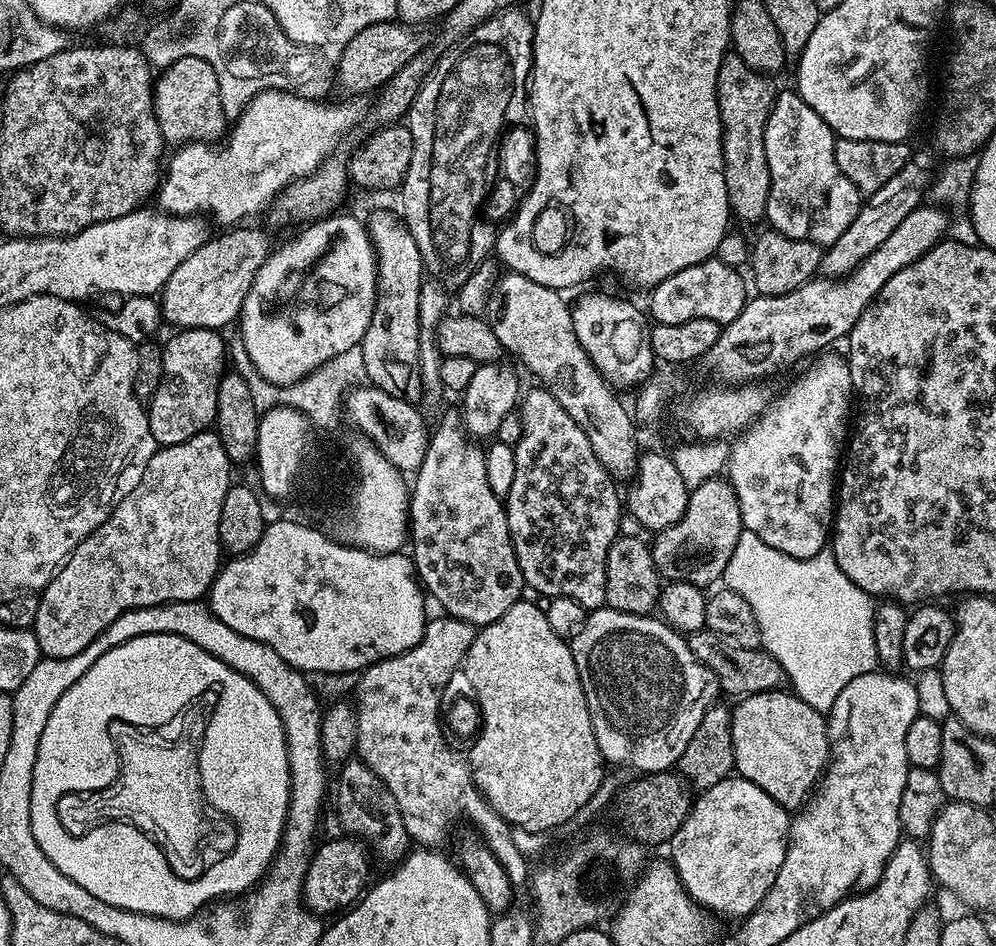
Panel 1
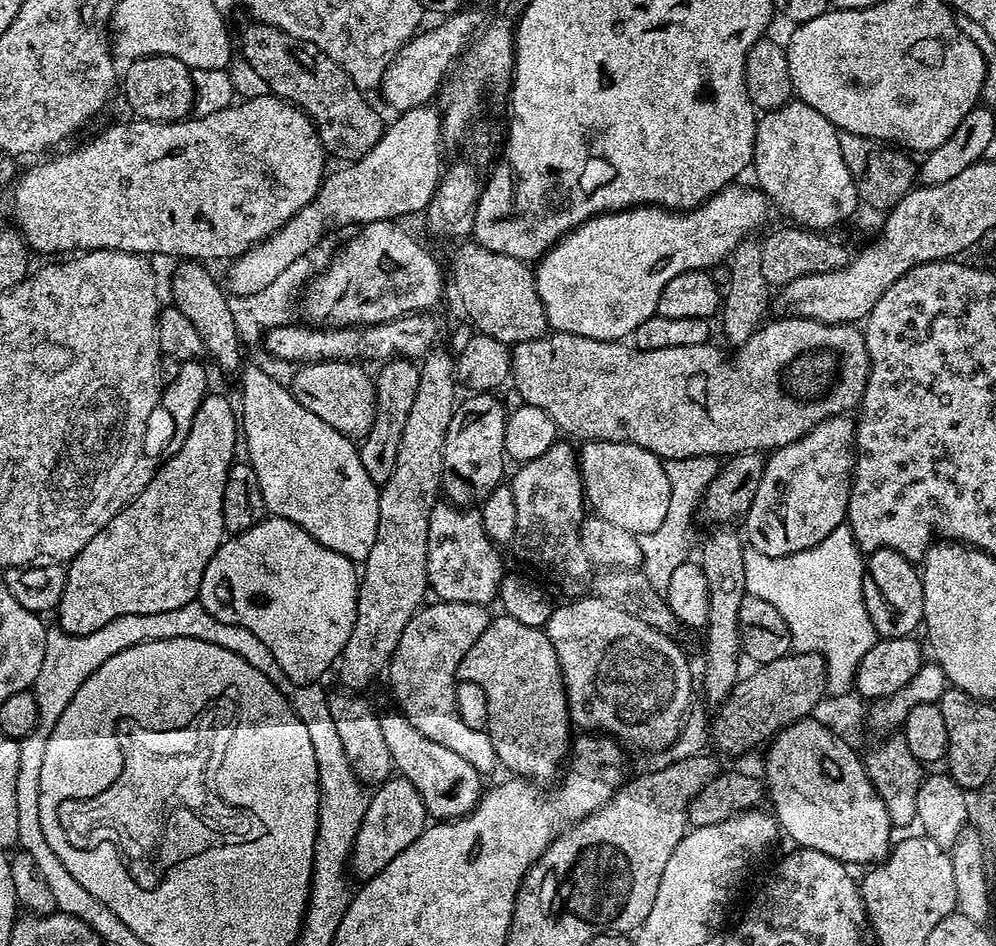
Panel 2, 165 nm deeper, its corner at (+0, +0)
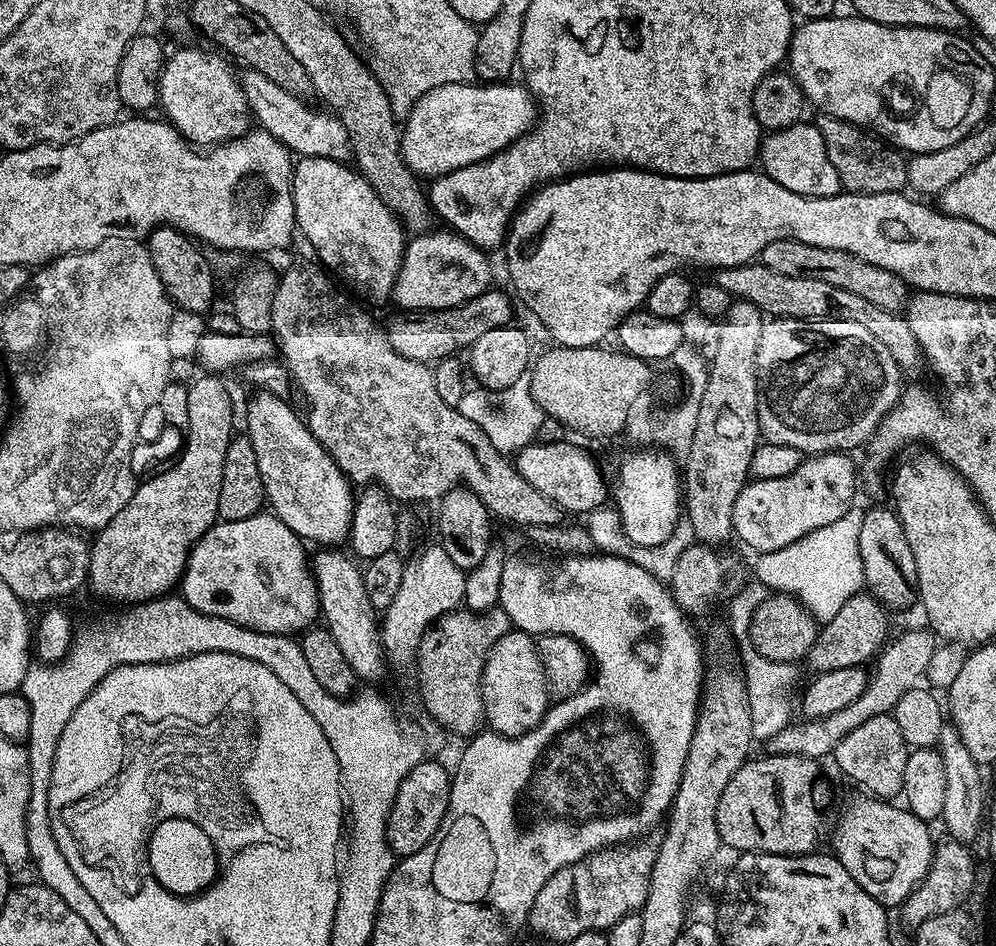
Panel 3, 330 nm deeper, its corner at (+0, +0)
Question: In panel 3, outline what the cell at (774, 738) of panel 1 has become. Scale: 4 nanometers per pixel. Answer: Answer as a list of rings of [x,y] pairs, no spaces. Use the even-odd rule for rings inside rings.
[[[860,794],[857,800],[849,802],[848,809],[841,814],[840,821],[836,824],[836,833],[832,836],[832,844],[836,847],[834,855],[842,862],[850,878],[854,878],[854,882],[858,882],[858,886],[862,886],[862,890],[866,890],[870,898],[874,898],[888,910],[899,909],[905,898],[926,878],[934,851],[934,836],[928,833],[929,825],[909,812],[907,807],[895,808],[892,804],[895,803],[884,798],[869,798]]]

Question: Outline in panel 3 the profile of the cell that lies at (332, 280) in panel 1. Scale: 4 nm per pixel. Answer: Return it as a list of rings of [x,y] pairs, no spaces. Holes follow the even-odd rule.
[[[451,230],[436,231],[413,235],[405,243],[391,294],[393,301],[408,308],[404,310],[442,312],[446,308],[458,308],[493,287],[492,264],[484,257],[485,249],[474,247],[464,236],[457,236]]]

